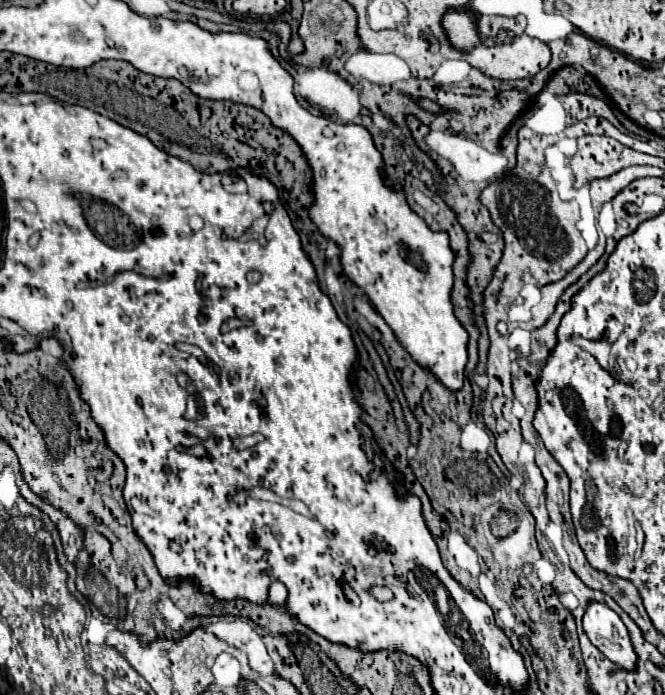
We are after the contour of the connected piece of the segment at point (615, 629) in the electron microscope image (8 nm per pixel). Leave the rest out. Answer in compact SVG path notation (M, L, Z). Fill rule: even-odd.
M590 603L582 623L592 645L596 645L612 663L624 671L636 669L638 657L630 643L628 631L612 609L604 603Z

